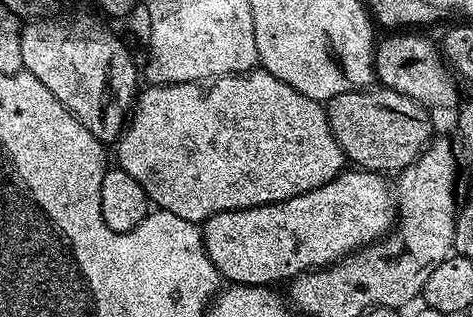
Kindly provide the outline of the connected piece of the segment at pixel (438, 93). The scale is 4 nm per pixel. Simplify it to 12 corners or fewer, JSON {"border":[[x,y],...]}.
{"border":[[421,32],[376,43],[386,90],[426,108],[453,106],[457,86],[440,49]]}

